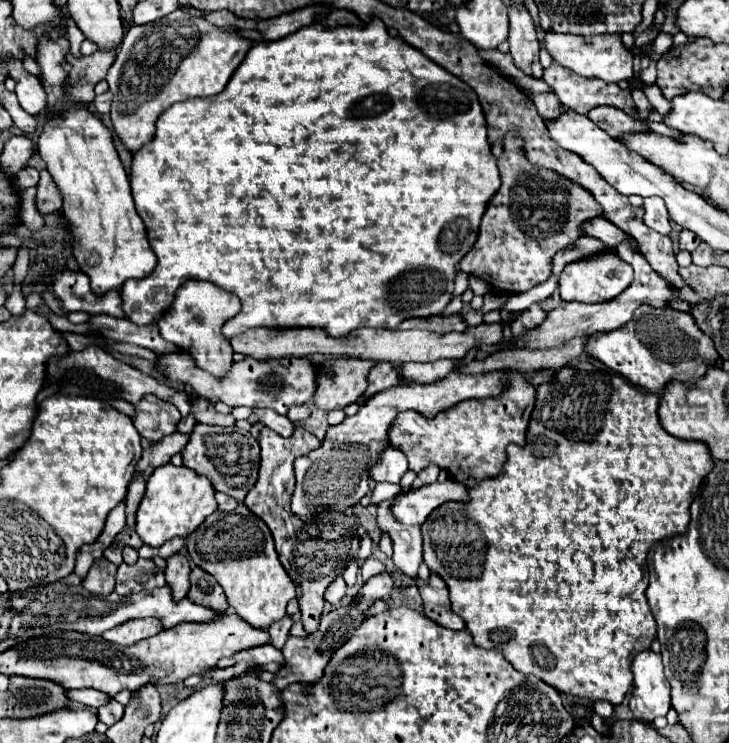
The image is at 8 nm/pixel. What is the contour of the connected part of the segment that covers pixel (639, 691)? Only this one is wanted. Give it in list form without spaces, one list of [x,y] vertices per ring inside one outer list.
[[[643,651],[633,659],[633,693],[629,707],[635,719],[651,723],[655,717],[665,717],[669,703],[669,685],[663,675],[661,655]]]

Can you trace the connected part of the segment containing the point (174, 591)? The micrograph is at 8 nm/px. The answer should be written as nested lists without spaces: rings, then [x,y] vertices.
[[[175,553],[167,559],[165,577],[167,577],[167,585],[171,587],[171,595],[175,601],[181,601],[189,593],[189,571],[191,571],[191,565],[187,557]]]

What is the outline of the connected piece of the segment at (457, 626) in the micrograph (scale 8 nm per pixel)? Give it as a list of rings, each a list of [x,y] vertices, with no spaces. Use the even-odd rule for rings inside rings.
[[[431,573],[427,583],[417,577],[417,587],[419,587],[421,599],[423,599],[425,615],[429,619],[433,619],[441,627],[447,627],[447,629],[453,629],[453,631],[463,631],[465,629],[463,619],[451,611],[447,585],[437,573]]]

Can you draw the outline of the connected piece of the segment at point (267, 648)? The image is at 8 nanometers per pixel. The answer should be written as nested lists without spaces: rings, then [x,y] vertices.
[[[261,645],[259,649],[247,649],[243,653],[235,653],[235,661],[245,661],[245,663],[259,663],[259,665],[265,665],[265,663],[279,663],[281,667],[285,665],[285,659],[283,659],[283,653],[281,649],[275,649],[273,645]]]

